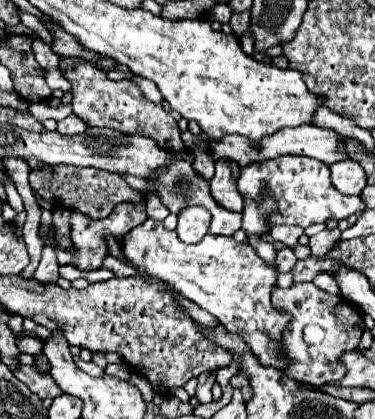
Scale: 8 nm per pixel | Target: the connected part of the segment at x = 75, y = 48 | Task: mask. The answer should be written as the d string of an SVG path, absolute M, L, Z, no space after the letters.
M52 21L52 25L46 25L48 31L52 33L54 37L54 47L52 51L56 55L68 55L68 57L80 57L80 59L86 59L90 63L100 63L104 57L94 53L94 51L86 51L70 33L64 33L64 29L58 29L58 25Z

